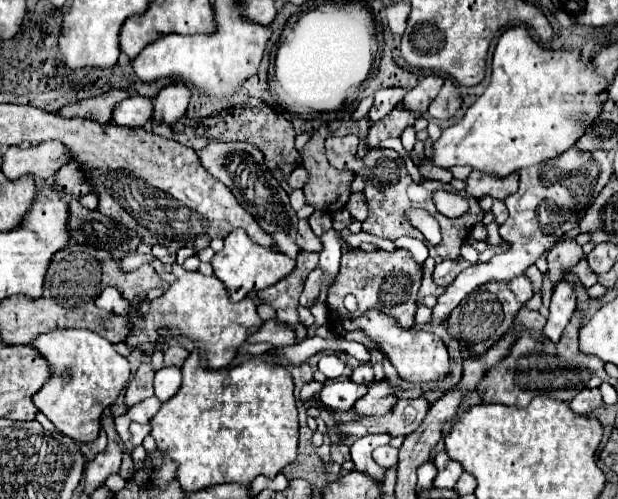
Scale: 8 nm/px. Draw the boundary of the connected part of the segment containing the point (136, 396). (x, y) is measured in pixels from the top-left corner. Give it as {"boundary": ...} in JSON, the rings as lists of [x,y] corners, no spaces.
{"boundary":[[[151,364],[139,366],[139,370],[135,372],[133,380],[129,382],[129,386],[125,390],[125,406],[127,408],[153,396],[153,374],[155,374],[155,370],[151,368]]]}

